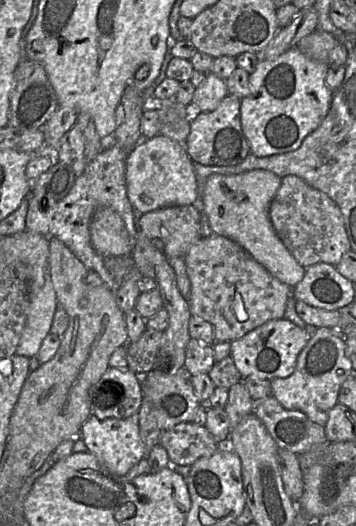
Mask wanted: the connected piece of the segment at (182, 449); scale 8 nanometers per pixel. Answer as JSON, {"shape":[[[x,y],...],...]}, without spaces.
{"shape":[[[182,422],[163,431],[159,443],[168,452],[172,465],[192,465],[203,457],[213,455],[221,445],[205,426]]]}

